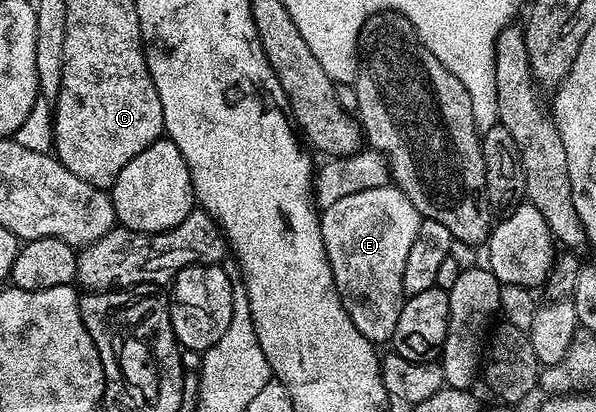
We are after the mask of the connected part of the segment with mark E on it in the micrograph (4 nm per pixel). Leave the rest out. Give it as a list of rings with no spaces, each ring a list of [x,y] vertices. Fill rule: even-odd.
[[[391,183],[374,187],[374,191],[358,191],[358,195],[346,195],[346,199],[330,203],[330,207],[320,213],[322,243],[326,247],[336,290],[354,327],[358,327],[358,331],[362,331],[368,341],[391,342],[394,327],[398,327],[398,315],[406,300],[402,287],[402,271],[406,271],[406,255],[410,255],[410,246],[414,243],[414,235],[418,235],[421,220],[414,203],[410,203],[402,190]]]

